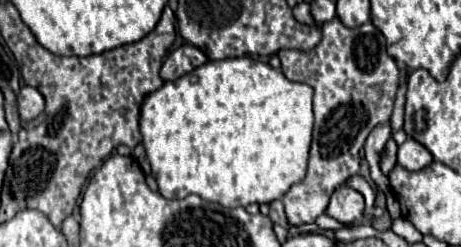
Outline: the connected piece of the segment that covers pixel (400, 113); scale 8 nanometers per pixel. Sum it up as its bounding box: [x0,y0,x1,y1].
[390,85,406,133]

